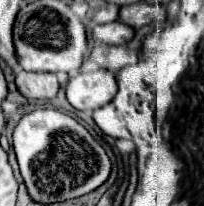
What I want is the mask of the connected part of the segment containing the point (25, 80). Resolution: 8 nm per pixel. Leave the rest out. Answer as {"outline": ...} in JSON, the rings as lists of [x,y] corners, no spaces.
{"outline":[[[16,72],[16,86],[22,96],[30,100],[52,100],[58,94],[56,74],[38,74],[38,72]]]}

